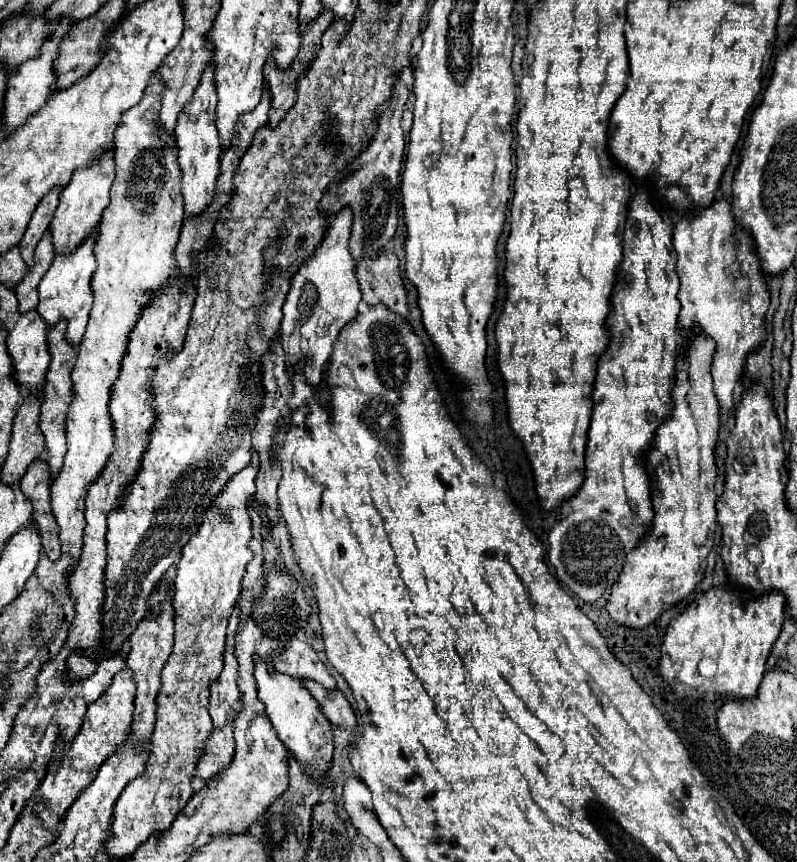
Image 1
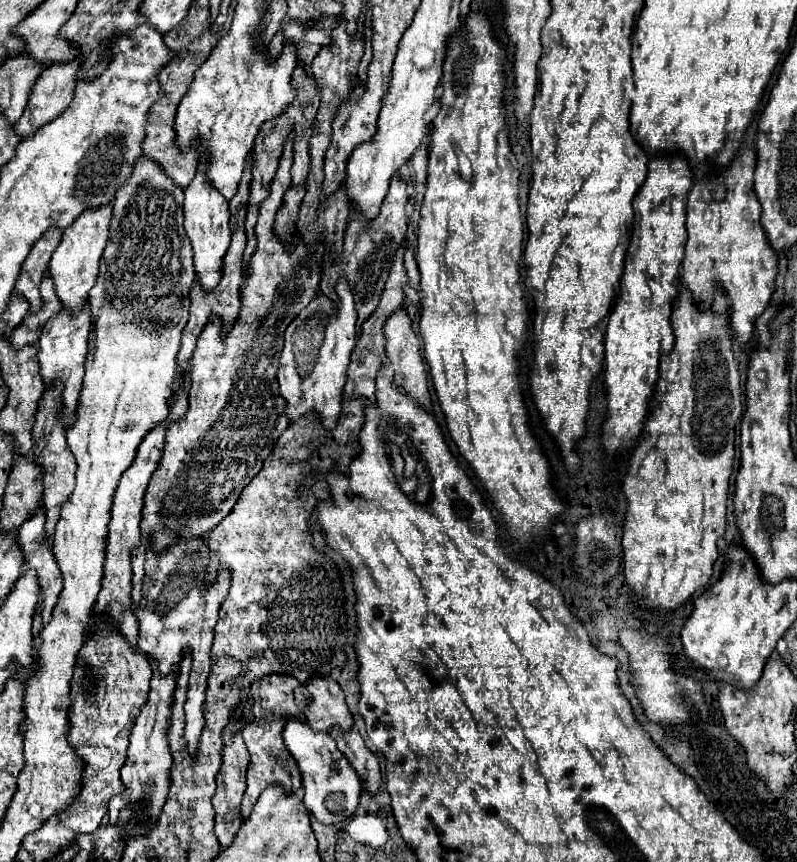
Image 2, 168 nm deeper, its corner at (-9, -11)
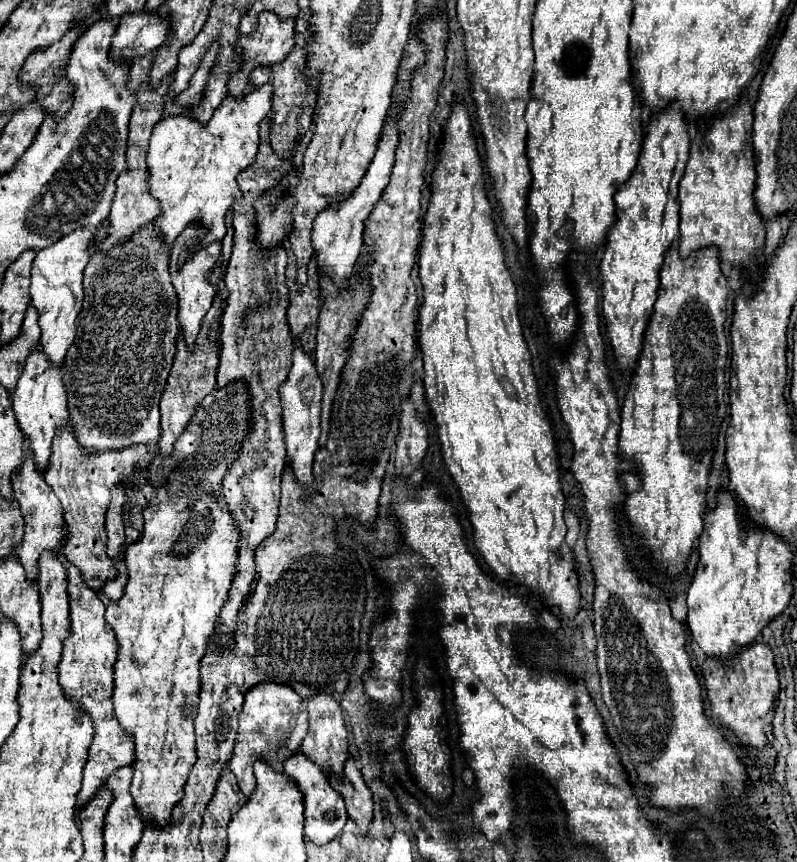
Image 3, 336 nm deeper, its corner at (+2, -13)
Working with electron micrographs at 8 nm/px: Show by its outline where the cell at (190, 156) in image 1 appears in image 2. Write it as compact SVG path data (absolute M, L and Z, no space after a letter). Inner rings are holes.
M201 164L197 168L197 174L193 182L185 190L185 232L193 244L193 266L195 266L195 280L205 290L211 292L219 284L223 276L223 256L231 242L231 230L229 230L229 204L227 200L207 182L205 178L205 166Z

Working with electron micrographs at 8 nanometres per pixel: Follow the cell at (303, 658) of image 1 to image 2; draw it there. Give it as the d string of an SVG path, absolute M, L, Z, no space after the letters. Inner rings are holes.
M311 678L311 682L295 690L295 700L299 700L299 704L307 702L303 694L305 690L311 694L313 700L309 706L301 706L301 708L307 714L307 722L311 724L313 730L329 732L329 728L333 726L339 726L343 732L351 730L353 716L345 704L345 694L335 680Z

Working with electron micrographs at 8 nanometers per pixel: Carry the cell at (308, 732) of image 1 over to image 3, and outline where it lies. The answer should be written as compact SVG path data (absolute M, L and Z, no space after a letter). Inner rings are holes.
M296 752L296 754L292 754L292 758L288 758L284 762L284 772L296 782L298 790L304 796L304 816L306 816L304 834L318 846L328 844L330 840L340 836L342 828L348 820L348 812L346 812L344 798L330 786L328 778L324 776L324 770L316 762L308 760L302 752Z

